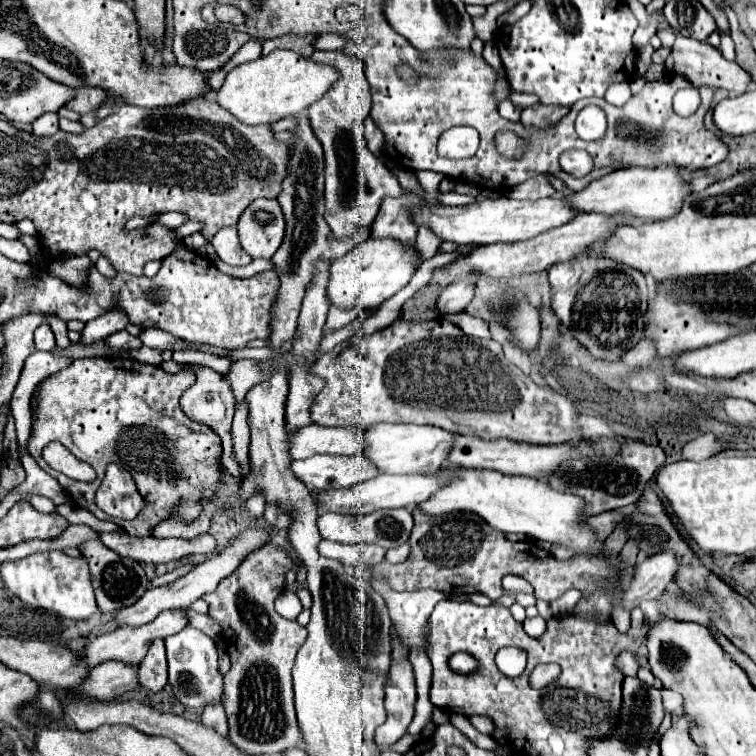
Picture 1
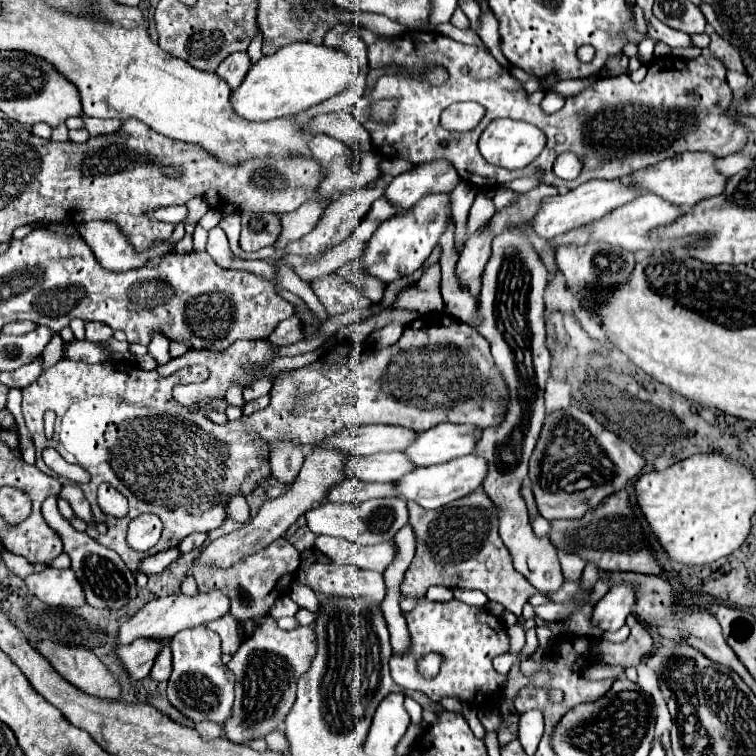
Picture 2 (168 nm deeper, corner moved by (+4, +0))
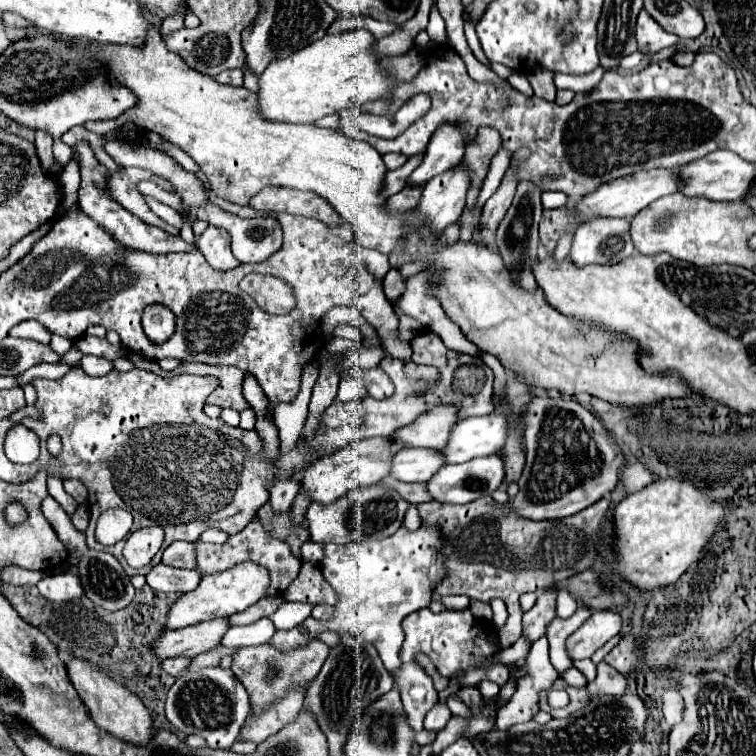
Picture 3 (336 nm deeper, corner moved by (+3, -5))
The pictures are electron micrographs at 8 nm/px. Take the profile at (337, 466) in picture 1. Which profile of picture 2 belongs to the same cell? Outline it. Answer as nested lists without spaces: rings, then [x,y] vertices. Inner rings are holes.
[[[379,452],[371,456],[353,458],[347,464],[347,474],[365,482],[397,482],[415,466],[405,458],[405,452]]]

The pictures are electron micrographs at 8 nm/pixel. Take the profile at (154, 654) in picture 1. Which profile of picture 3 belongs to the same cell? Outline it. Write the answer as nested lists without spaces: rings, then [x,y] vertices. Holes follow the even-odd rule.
[[[178,657],[178,659],[166,659],[162,663],[162,671],[168,673],[170,677],[178,677],[182,671],[186,671],[190,665],[190,659],[188,657]]]

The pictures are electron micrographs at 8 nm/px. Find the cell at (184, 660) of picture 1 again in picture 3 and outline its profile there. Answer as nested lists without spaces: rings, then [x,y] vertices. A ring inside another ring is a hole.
[[[204,667],[200,671],[186,671],[180,675],[166,697],[168,721],[186,735],[200,735],[212,749],[230,749],[236,741],[248,713],[248,693],[244,687],[236,687],[238,679],[230,669]]]

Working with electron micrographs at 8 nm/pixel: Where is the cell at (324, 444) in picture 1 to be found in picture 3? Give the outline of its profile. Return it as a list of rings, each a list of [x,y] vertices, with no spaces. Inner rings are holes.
[[[434,407],[434,411],[426,411],[426,415],[420,415],[412,425],[394,431],[390,439],[402,447],[442,449],[456,421],[456,407]]]

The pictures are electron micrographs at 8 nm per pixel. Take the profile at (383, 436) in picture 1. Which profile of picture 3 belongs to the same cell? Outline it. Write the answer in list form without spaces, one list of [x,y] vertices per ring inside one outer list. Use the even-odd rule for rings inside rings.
[[[498,413],[486,417],[470,417],[458,421],[444,449],[440,449],[446,465],[466,463],[476,457],[486,457],[502,449],[506,439],[506,419]]]

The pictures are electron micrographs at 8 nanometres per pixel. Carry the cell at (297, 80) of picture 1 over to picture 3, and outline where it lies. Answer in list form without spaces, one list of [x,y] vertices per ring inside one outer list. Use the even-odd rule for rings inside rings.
[[[366,29],[324,35],[284,59],[274,59],[258,81],[258,113],[268,121],[314,123],[344,107],[390,97],[390,75],[382,73],[372,53],[374,37]]]

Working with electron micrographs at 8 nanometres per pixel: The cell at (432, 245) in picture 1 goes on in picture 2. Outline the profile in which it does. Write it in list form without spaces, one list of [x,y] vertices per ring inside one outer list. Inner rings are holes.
[[[391,158],[391,160],[381,160],[381,172],[385,176],[397,176],[397,174],[403,174],[407,170],[411,170],[413,164],[407,162],[407,160],[401,160],[401,158]]]

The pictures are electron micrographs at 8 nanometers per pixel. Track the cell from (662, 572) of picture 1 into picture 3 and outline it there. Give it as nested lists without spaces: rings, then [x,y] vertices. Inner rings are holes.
[[[594,611],[590,619],[568,637],[570,659],[586,659],[608,639],[622,631],[622,617],[616,611]]]

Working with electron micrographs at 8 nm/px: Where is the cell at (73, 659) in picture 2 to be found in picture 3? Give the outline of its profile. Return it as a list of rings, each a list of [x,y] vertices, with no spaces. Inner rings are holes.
[[[70,659],[66,661],[66,671],[70,677],[70,683],[74,685],[74,689],[78,691],[80,699],[86,703],[92,719],[98,723],[100,729],[112,733],[114,737],[122,737],[124,741],[132,741],[132,743],[148,743],[152,737],[152,719],[148,709],[142,705],[140,697],[134,695],[130,689],[126,689],[120,681],[116,681],[114,677],[110,677],[108,673],[100,671],[94,663],[86,661],[86,659]]]

